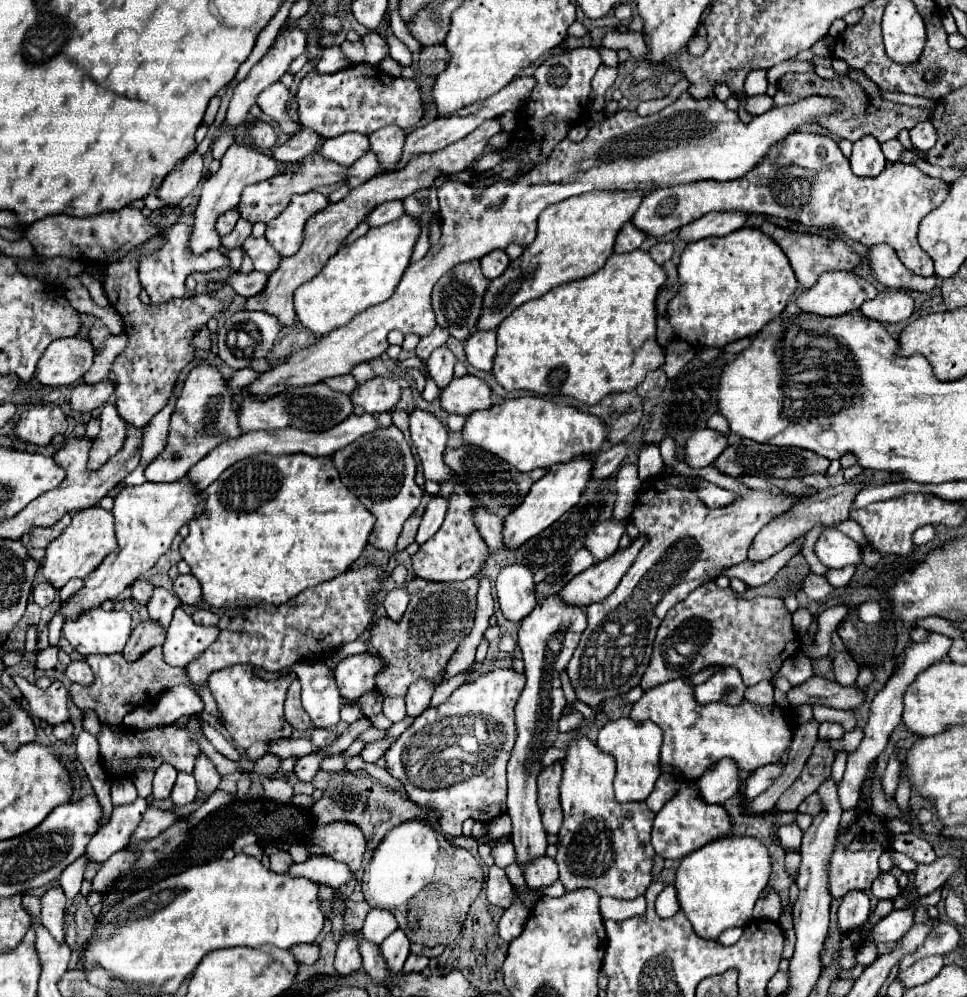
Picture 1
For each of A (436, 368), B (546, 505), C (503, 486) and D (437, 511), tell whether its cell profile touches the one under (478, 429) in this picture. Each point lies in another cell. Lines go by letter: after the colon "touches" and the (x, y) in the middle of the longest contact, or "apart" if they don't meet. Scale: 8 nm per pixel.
A: apart
B: touches (569, 461)
C: touches (503, 458)
D: apart

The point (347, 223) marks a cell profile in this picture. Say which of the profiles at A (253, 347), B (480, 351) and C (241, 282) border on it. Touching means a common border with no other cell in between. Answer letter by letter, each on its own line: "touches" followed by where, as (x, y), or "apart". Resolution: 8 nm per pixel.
A: touches (267, 313)
B: apart
C: touches (262, 289)

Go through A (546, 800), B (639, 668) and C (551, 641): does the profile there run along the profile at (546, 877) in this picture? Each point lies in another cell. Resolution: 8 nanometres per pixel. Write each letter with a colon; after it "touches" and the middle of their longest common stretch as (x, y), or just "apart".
A: apart
B: apart
C: touches (532, 860)

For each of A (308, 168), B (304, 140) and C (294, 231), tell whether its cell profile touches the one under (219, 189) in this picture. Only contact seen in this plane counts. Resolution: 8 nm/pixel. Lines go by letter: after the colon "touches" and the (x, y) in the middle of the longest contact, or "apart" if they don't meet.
A: touches (264, 179)
B: touches (280, 161)
C: apart

